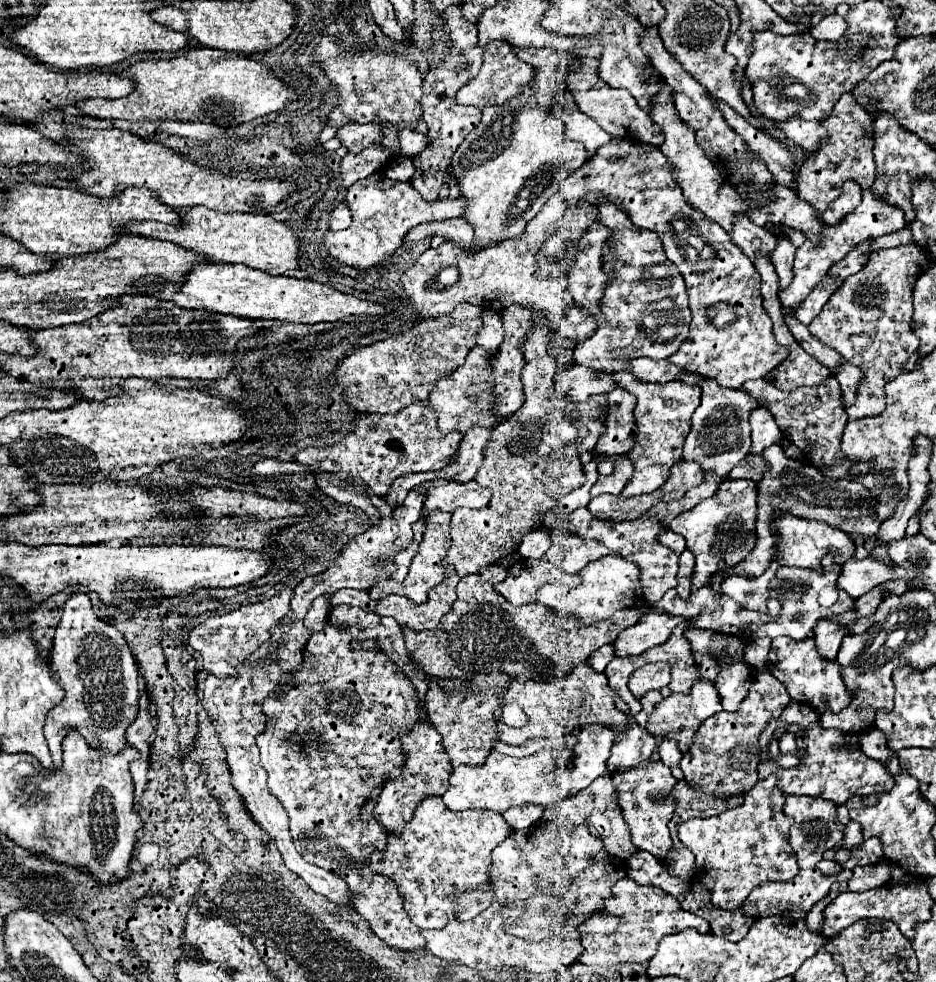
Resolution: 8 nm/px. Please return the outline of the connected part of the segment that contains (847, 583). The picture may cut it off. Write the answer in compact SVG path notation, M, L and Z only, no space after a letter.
M870 557L858 561L850 559L842 565L842 571L838 575L836 587L844 589L852 599L858 599L860 595L868 593L876 585L888 581L888 579L908 579L906 571L898 565L882 565L880 561L870 561Z

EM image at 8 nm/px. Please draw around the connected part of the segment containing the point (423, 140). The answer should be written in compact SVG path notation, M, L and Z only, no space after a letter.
M406 123L398 125L398 141L400 141L402 155L406 155L406 157L414 157L422 149L426 149L426 145L430 145L430 139L424 133L410 129Z

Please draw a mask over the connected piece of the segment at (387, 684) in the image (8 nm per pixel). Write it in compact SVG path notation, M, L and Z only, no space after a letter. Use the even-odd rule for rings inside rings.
M326 623L324 631L312 635L306 643L308 659L299 671L290 671L293 675L293 687L309 683L318 685L320 691L308 695L308 703L302 709L284 709L284 699L270 695L264 705L264 713L272 717L270 729L264 735L258 735L258 749L262 765L268 773L270 791L282 801L290 817L290 833L296 845L296 851L308 861L314 863L338 877L342 877L358 897L354 897L356 911L370 923L372 931L392 949L400 951L420 951L426 947L422 929L412 923L412 915L404 907L404 895L398 891L398 885L390 877L378 877L366 869L366 857L372 849L382 849L386 831L370 819L370 811L382 785L386 783L384 775L390 769L402 767L406 757L398 741L398 729L408 729L412 717L418 717L418 701L414 697L414 685L406 681L398 665L388 661L384 653L374 649L370 641L356 643L342 627ZM298 731L300 737L294 745L286 745L286 735ZM314 739L326 739L326 751L314 749Z

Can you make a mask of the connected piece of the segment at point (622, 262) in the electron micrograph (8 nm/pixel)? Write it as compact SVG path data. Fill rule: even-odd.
M602 197L594 205L598 209L598 221L612 231L602 255L602 269L610 277L610 283L600 301L604 323L588 341L574 349L574 363L606 371L622 371L626 369L626 361L634 357L666 359L678 349L680 341L688 337L690 309L682 275L678 269L662 267L672 263L662 253L658 237L648 229L636 227L618 203Z

